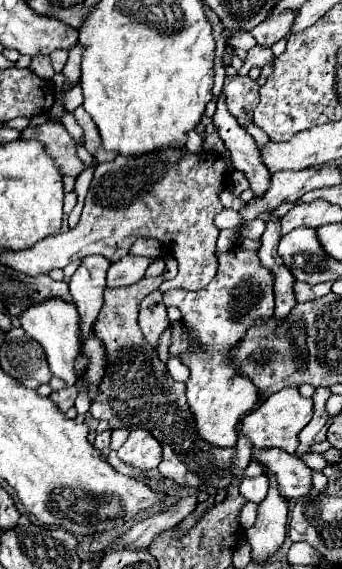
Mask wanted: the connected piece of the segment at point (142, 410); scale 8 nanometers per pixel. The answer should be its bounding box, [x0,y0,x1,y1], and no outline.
[90,255,236,489]

